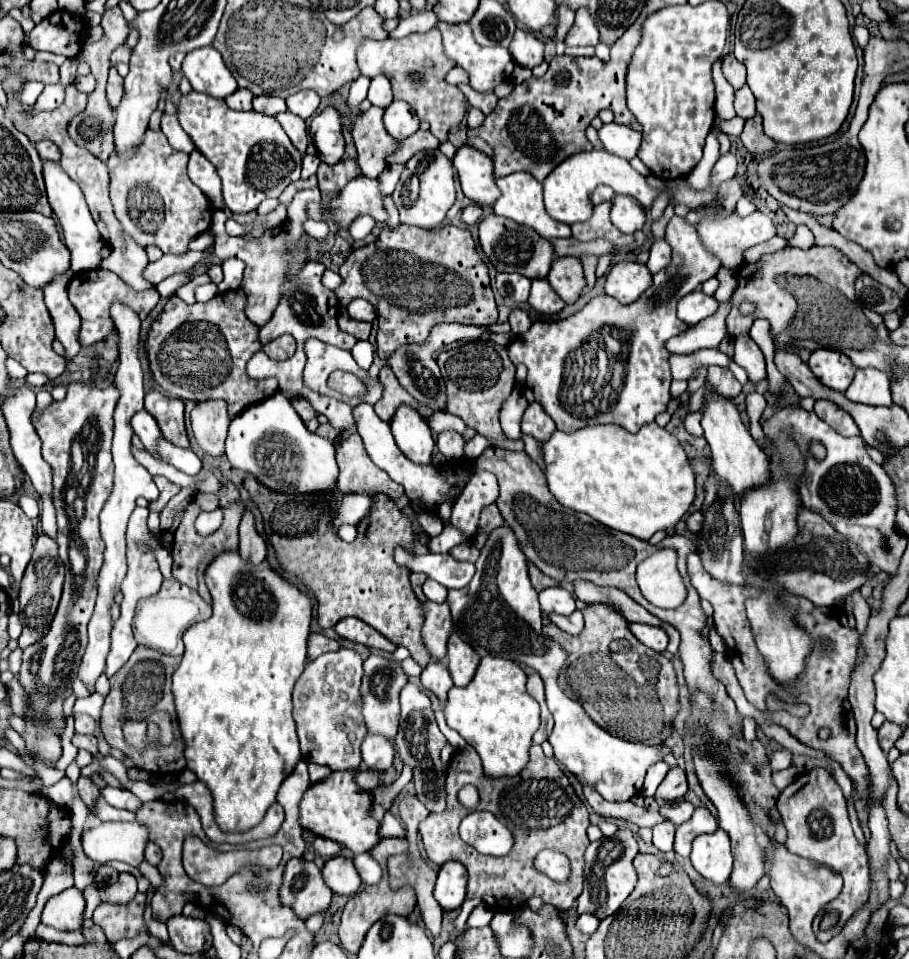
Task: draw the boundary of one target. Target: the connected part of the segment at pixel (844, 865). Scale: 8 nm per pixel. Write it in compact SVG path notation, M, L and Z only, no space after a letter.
M814 769L810 775L798 775L792 785L788 785L780 797L778 797L778 811L784 819L784 825L788 829L788 839L786 839L786 849L794 855L812 859L820 865L826 865L830 869L834 869L836 873L842 875L844 879L844 887L842 893L824 905L824 911L838 911L840 913L840 921L834 929L830 931L820 931L820 917L814 919L814 933L816 939L826 943L830 941L836 933L840 933L844 929L844 925L850 921L850 917L854 917L854 913L858 909L864 907L864 903L868 901L870 895L870 873L868 873L868 859L866 859L866 849L856 841L852 825L850 825L850 817L848 817L848 809L846 809L846 799L840 791L840 787L836 785L836 781L832 779L830 773L826 773L824 769Z

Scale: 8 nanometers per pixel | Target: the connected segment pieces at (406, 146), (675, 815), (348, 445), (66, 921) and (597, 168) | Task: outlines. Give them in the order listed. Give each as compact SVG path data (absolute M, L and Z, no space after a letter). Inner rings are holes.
M416 131L408 139L400 141L398 151L388 157L388 163L406 163L410 157L414 157L414 153L436 149L438 145L440 145L440 141L430 131Z
M688 801L678 803L678 805L668 805L668 803L666 803L666 805L660 807L660 815L662 815L664 819L672 821L674 825L686 823L686 821L692 817L692 813L694 813L694 805L688 803Z
M358 433L346 437L336 449L336 459L340 467L338 489L340 491L356 491L356 493L384 493L390 499L398 499L404 495L402 485L390 481L378 465L368 457L362 439Z
M72 887L48 899L42 911L42 923L60 931L80 931L84 913L82 891Z
M592 149L592 151L584 151L568 157L544 179L544 205L548 215L566 225L588 221L592 217L590 195L598 185L610 185L616 193L638 199L640 205L644 205L646 209L650 209L654 199L660 195L660 189L650 187L646 183L646 177L634 171L626 159L610 155L604 149Z

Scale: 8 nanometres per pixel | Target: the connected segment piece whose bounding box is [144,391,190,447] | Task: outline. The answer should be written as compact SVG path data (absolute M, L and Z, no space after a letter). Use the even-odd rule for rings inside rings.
M150 391L144 397L144 409L156 419L162 435L178 445L188 447L188 437L184 429L184 403L180 399L172 399L160 391Z

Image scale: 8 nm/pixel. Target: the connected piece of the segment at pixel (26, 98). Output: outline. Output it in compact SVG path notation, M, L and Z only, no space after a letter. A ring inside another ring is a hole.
M28 82L24 86L24 89L15 95L15 97L24 104L34 105L38 96L41 94L44 88L44 84L40 82Z

